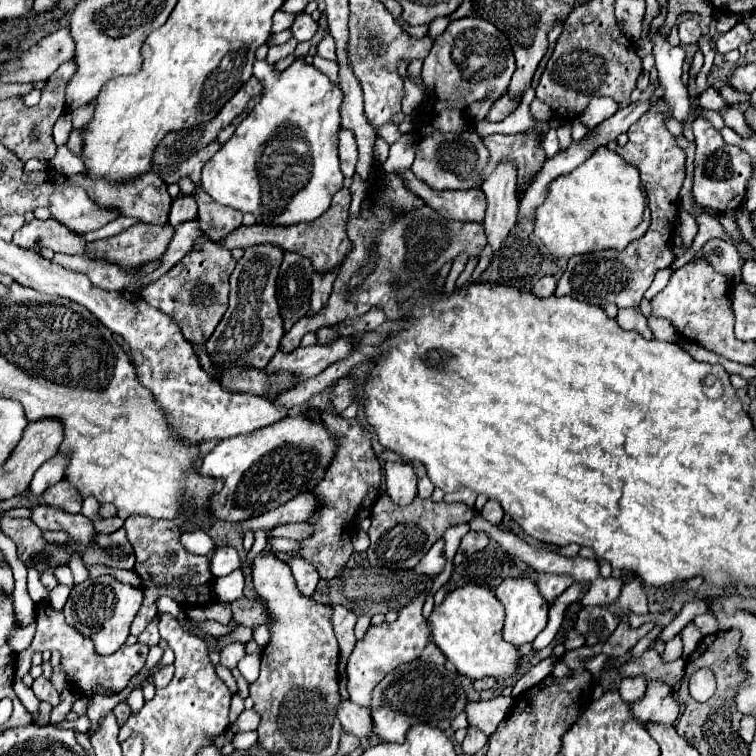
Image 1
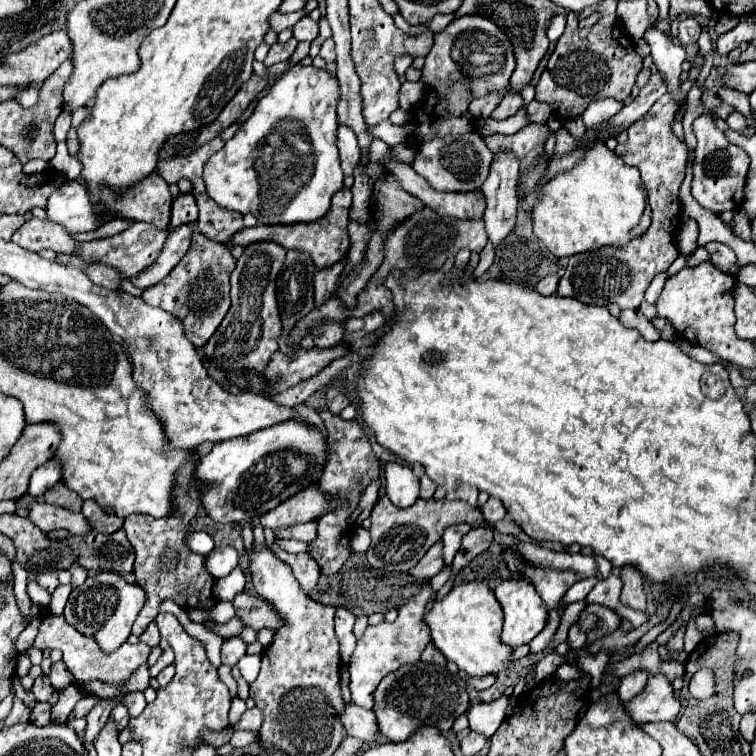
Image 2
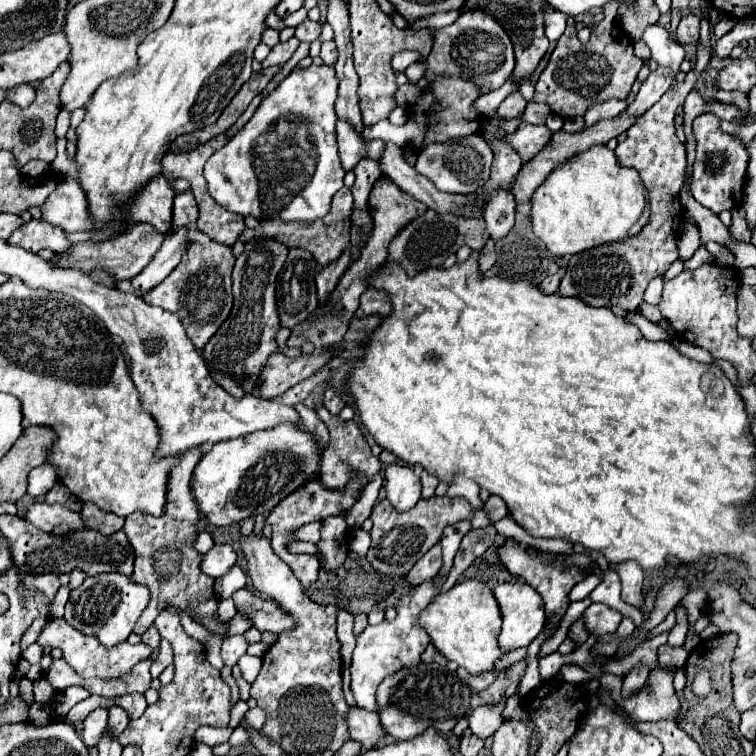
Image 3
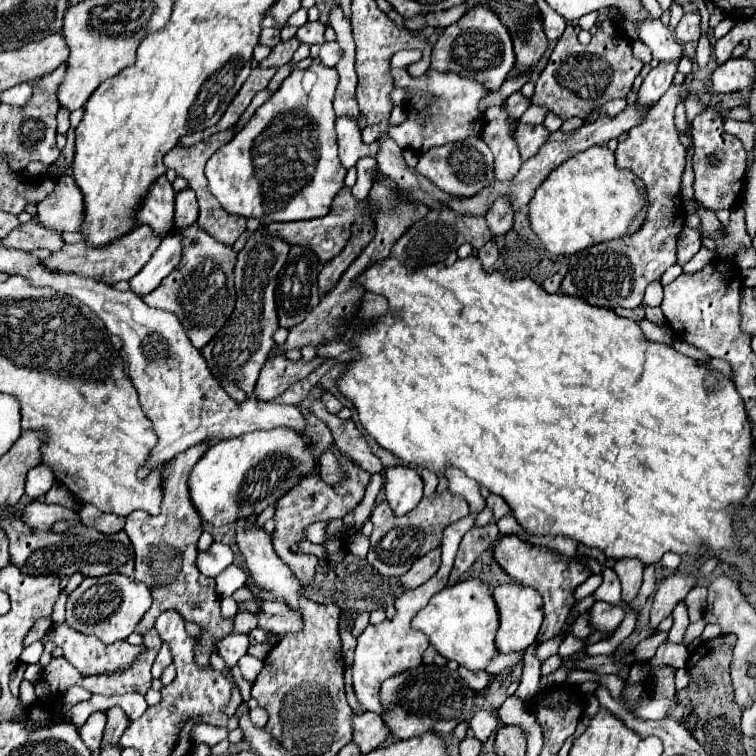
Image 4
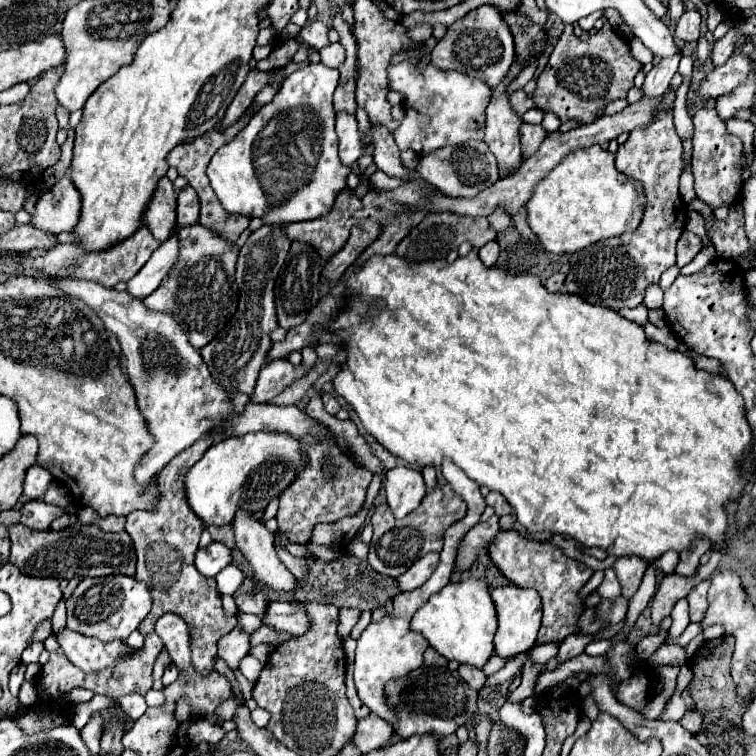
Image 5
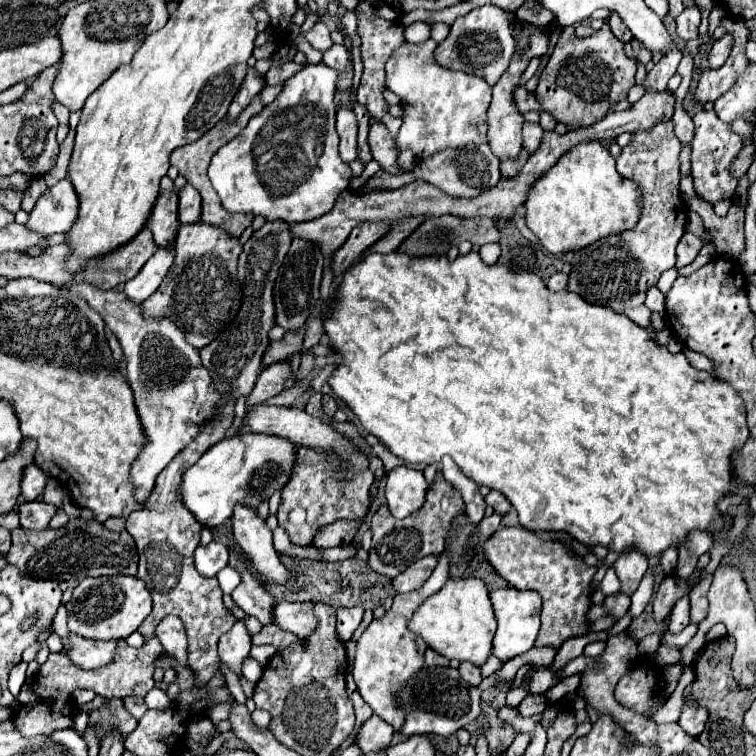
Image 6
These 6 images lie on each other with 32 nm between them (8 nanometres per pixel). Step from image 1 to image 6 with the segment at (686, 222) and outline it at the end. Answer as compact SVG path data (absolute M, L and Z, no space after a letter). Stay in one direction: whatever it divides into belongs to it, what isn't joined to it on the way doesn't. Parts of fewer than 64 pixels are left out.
M686 232L678 244L678 262L676 262L676 268L682 268L682 266L688 266L694 262L694 258L698 256L702 248L702 240L690 232Z

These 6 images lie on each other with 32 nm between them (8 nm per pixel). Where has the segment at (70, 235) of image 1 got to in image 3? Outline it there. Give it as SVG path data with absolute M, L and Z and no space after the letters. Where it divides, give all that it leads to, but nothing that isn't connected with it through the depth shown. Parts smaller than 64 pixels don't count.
M30 220L30 222L22 224L18 230L14 230L10 234L10 238L6 242L12 246L20 246L20 248L28 246L26 250L30 250L30 252L42 250L42 248L30 248L30 246L44 246L52 252L64 252L70 246L64 230L52 228L50 224L44 224L44 220Z

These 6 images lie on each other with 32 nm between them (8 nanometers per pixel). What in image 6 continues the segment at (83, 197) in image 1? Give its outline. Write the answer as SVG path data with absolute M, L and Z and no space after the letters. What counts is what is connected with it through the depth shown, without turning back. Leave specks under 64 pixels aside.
M64 178L38 198L24 226L40 236L50 236L58 232L68 232L68 228L72 228L72 224L76 222L76 216L78 196L70 180Z

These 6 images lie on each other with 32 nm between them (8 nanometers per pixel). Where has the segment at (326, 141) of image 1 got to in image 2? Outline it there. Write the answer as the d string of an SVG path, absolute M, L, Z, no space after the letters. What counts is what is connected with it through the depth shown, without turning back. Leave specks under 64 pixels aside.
M258 60L253 62L253 72L268 78L272 88L260 98L254 114L242 124L242 128L204 164L206 190L216 204L242 215L258 216L259 212L266 212L266 216L276 216L280 224L318 220L328 212L330 200L342 188L344 180L336 148L336 100L340 100L336 78L324 68L296 64L276 80L276 76L270 76L268 68Z

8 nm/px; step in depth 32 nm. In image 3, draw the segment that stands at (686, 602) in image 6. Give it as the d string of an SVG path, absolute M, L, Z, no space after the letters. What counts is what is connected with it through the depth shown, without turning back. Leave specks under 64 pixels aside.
M678 606L678 608L676 608L676 624L674 624L674 628L670 630L670 634L668 634L668 644L672 644L672 646L682 646L682 644L684 644L684 638L686 638L686 632L688 632L686 608L684 608L684 606Z

